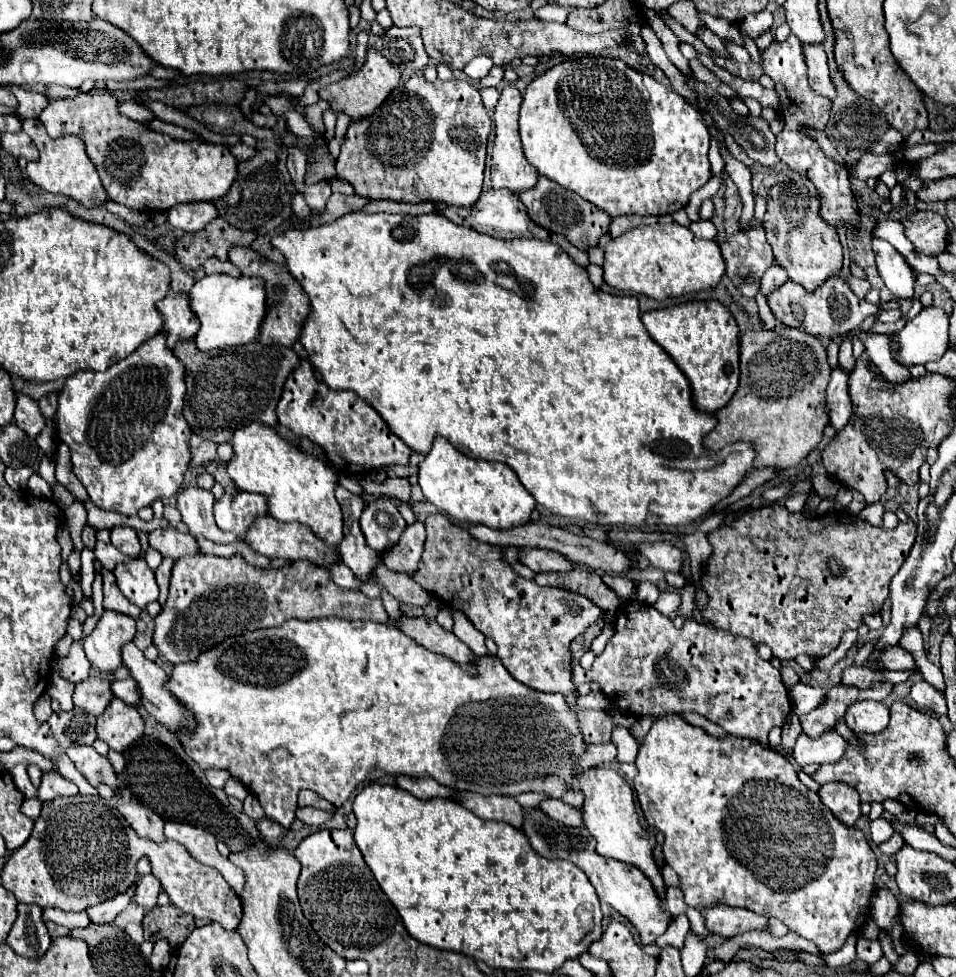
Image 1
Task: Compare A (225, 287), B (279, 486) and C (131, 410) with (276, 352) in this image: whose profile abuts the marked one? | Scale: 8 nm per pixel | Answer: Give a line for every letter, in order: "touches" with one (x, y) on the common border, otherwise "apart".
A: touches (220, 348)
B: touches (249, 424)
C: touches (185, 391)

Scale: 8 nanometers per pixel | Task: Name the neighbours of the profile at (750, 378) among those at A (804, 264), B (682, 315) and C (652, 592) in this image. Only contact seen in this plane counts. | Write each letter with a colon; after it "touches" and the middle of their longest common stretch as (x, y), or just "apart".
A: apart
B: touches (738, 378)
C: apart

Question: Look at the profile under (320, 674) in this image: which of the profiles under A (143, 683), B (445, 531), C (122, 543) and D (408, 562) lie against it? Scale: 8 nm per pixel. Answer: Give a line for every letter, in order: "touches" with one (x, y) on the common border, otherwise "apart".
A: touches (182, 705)
B: touches (532, 687)
C: apart
D: apart

